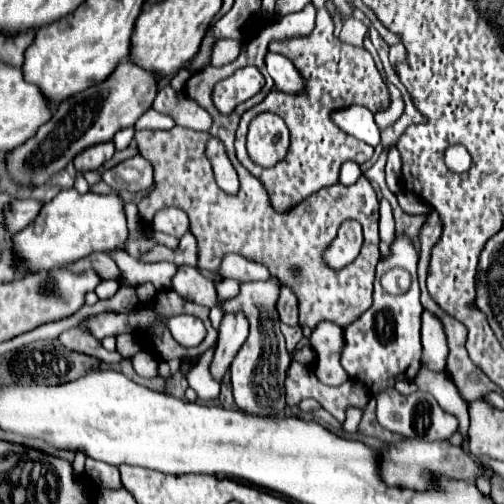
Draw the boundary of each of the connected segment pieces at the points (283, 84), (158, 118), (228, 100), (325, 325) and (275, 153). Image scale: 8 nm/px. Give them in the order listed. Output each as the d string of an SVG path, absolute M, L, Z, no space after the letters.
M268 53L268 73L274 79L276 89L282 93L302 93L306 89L306 79L298 69L294 69L294 63L278 53Z
M148 109L148 111L136 121L136 125L134 125L136 131L142 131L142 129L170 129L170 127L174 127L172 117L162 115L162 113L154 111L154 109Z
M244 67L216 84L212 91L212 103L222 115L228 115L234 111L236 105L256 95L262 87L264 75L256 67Z
M322 321L311 332L310 344L318 351L316 377L330 387L346 383L350 377L340 365L340 349L344 347L343 329L332 321Z
M260 113L248 129L248 153L258 165L274 165L286 153L289 138L289 131L278 115Z

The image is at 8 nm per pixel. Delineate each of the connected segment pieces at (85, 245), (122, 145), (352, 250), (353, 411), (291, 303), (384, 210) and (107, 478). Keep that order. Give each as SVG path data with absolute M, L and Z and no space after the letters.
M62 189L52 201L42 205L38 217L26 229L14 235L14 271L28 275L66 267L94 251L110 251L118 245L124 245L126 239L126 215L122 199L116 193L80 195L76 189Z
M130 127L130 129L122 129L122 133L116 133L116 135L114 135L114 139L112 139L112 143L114 143L116 151L126 149L126 147L130 145L132 137L134 137L134 129L132 129L132 127Z
M342 221L338 229L338 237L326 247L326 253L322 253L326 265L332 269L342 269L350 265L360 253L362 247L362 227L358 221Z
M350 407L346 411L346 418L343 423L343 429L348 432L352 433L357 431L359 423L362 418L363 411L356 407Z
M282 287L282 291L280 291L278 317L286 325L298 325L298 301L288 287Z
M386 199L380 201L380 257L390 257L390 245L394 241L394 217L392 207Z
M86 459L86 475L92 477L102 489L118 489L118 487L122 487L118 467L106 465L104 461Z

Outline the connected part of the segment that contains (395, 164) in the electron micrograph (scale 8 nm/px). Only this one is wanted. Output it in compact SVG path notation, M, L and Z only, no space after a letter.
M395 146L390 148L390 151L388 151L388 158L385 166L385 176L387 185L393 193L397 194L401 191L399 185L399 178L401 173L402 162L400 155L398 155L398 150Z

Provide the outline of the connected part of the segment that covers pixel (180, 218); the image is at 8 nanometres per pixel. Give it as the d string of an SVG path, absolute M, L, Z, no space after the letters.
M168 207L168 209L162 209L154 215L152 229L158 229L162 233L168 233L168 235L180 239L184 233L190 231L190 223L188 223L188 217L182 209Z

